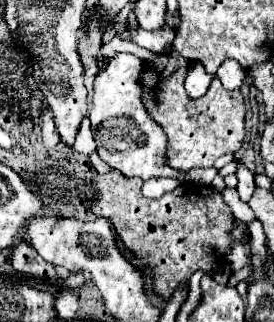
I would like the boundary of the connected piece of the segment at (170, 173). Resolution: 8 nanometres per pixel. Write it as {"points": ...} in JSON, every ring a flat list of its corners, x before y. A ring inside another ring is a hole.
{"points":[[117,53,107,67,95,75,89,119,101,159,127,177,175,177,181,183,210,186,215,177,213,167,193,168,187,173,179,173,179,169,171,169,167,165,167,135,163,135,161,125,151,121,151,117,147,117,147,109,143,109,139,84,142,71,143,61,139,57,131,53]]}

